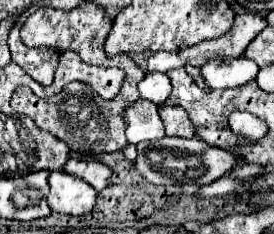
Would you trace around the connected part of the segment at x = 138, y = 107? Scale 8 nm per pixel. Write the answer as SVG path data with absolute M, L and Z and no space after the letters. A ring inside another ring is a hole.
M140 99L132 103L126 109L126 135L128 143L140 143L140 141L152 141L164 137L164 123L158 115L158 107L146 99Z

